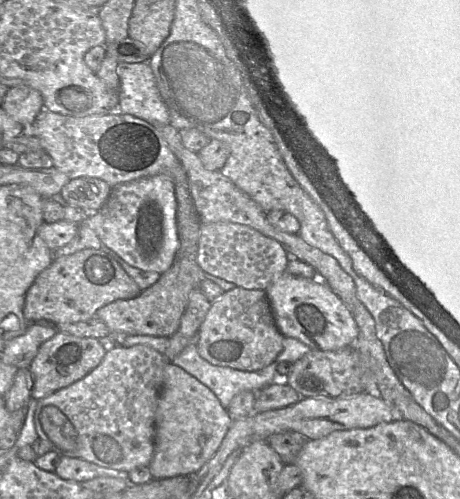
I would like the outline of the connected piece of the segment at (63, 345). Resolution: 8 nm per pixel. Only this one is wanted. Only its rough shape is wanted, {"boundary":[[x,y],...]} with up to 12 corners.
{"boundary":[[58,331],[29,366],[38,401],[82,379],[105,353]]}

